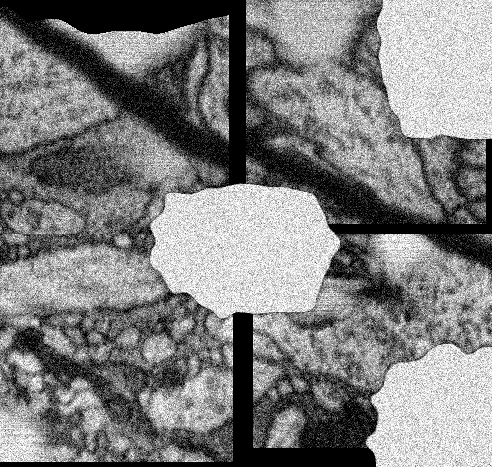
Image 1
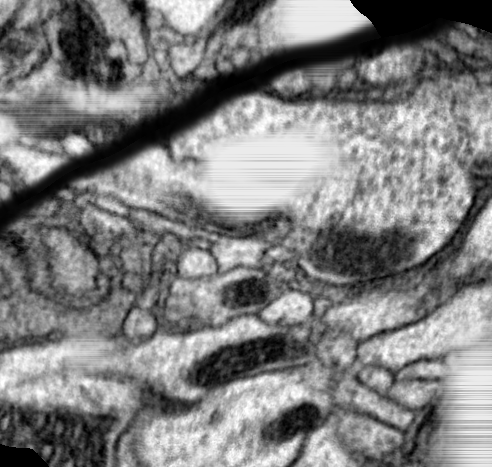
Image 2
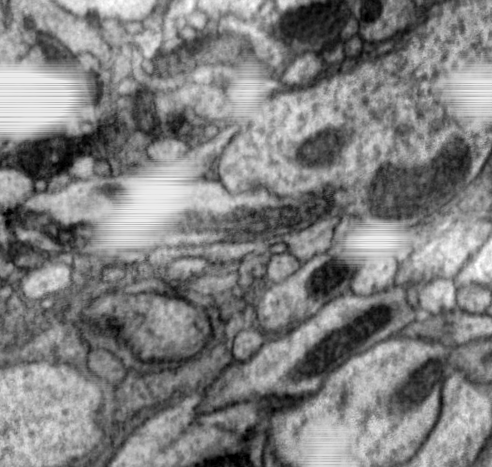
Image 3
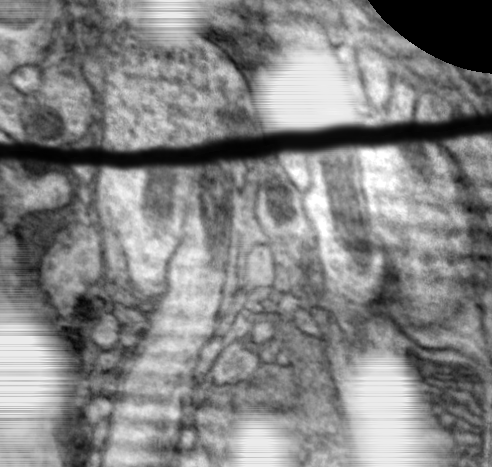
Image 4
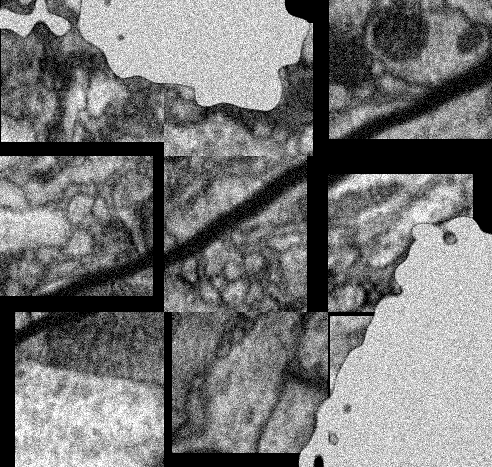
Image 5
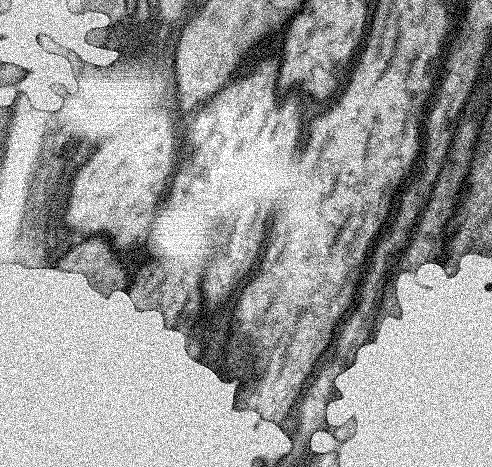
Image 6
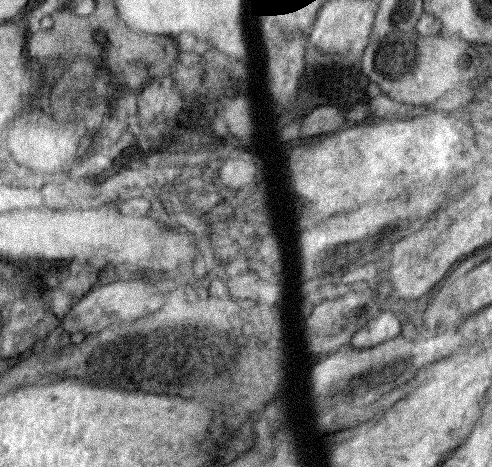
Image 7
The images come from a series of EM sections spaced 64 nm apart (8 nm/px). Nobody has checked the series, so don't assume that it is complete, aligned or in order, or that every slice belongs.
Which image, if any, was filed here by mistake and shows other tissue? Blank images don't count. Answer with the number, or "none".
6

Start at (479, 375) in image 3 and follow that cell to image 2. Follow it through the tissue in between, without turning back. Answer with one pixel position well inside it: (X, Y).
(366, 436)

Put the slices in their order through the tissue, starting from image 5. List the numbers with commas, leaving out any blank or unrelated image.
5, 7, 1, 4, 2, 3

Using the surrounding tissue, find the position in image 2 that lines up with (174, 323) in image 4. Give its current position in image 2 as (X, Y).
(143, 166)

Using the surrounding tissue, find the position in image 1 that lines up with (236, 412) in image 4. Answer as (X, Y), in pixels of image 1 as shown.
(117, 198)

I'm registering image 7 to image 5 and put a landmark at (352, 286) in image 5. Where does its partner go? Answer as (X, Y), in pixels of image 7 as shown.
(386, 318)

